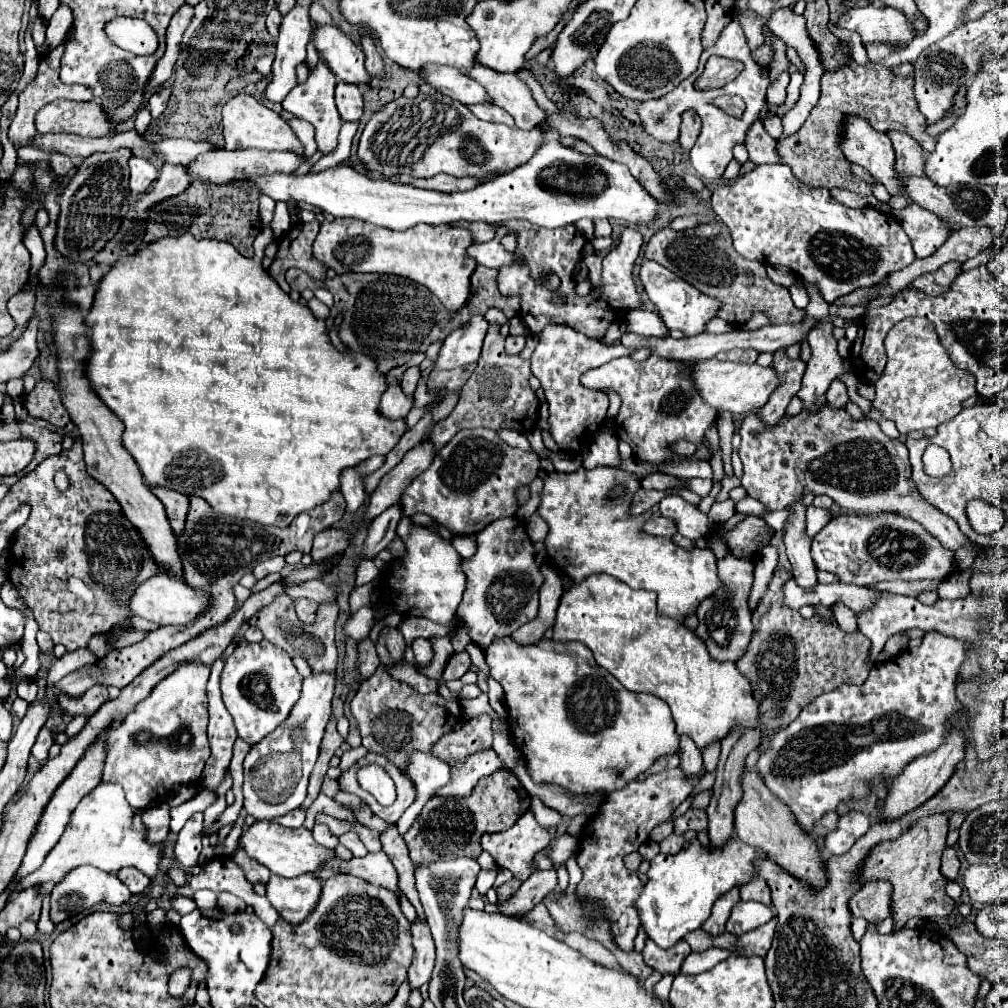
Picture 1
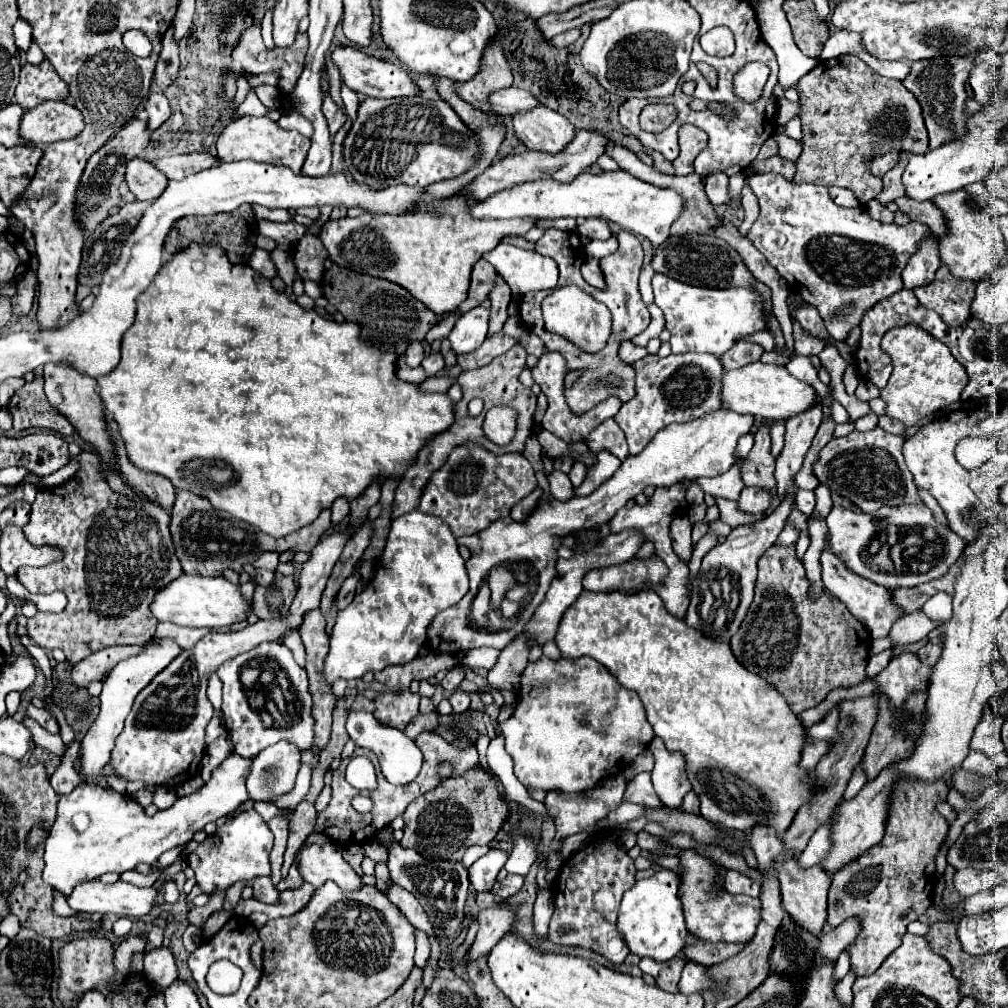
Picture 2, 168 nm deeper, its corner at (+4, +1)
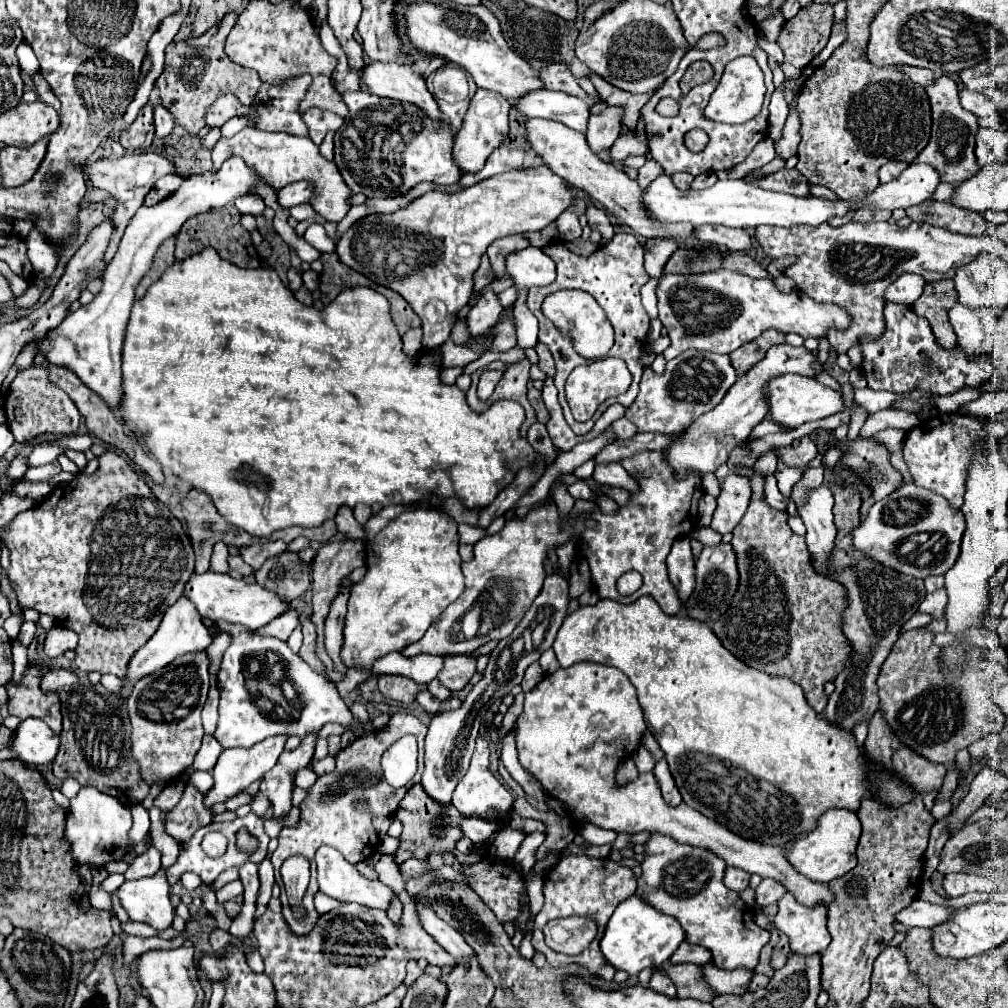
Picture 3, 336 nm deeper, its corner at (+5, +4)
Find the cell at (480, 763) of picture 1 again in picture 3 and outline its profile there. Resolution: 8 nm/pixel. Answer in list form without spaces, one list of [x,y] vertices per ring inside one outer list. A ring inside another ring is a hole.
[[[398,712],[390,718],[390,722],[382,728],[382,730],[376,730],[374,734],[370,732],[368,736],[364,738],[356,738],[350,746],[342,748],[338,754],[336,754],[336,768],[330,772],[330,774],[324,774],[324,776],[318,776],[318,780],[314,782],[314,786],[308,788],[308,796],[302,800],[302,804],[298,806],[300,808],[300,820],[296,826],[286,826],[282,828],[282,832],[278,834],[278,848],[274,850],[272,854],[272,864],[274,864],[274,870],[276,870],[276,884],[282,888],[282,878],[280,878],[280,866],[282,862],[288,858],[288,856],[294,856],[294,854],[302,854],[306,856],[311,862],[311,876],[310,886],[304,894],[304,904],[308,908],[308,914],[306,914],[306,922],[298,922],[298,918],[294,918],[292,914],[292,908],[288,904],[288,898],[286,898],[286,892],[282,890],[280,894],[280,900],[282,900],[282,914],[284,914],[284,920],[288,924],[290,930],[294,930],[296,936],[304,936],[304,934],[310,934],[316,926],[316,920],[318,920],[318,912],[316,912],[316,906],[314,906],[314,896],[318,892],[317,871],[314,861],[314,854],[320,846],[330,846],[330,848],[336,848],[344,858],[346,862],[350,864],[358,864],[358,862],[364,862],[368,860],[376,850],[378,850],[378,836],[374,836],[374,826],[372,826],[372,818],[374,816],[390,816],[394,814],[394,810],[398,808],[398,802],[400,798],[406,794],[406,788],[390,788],[388,782],[384,780],[384,774],[380,770],[380,758],[382,754],[386,752],[388,746],[392,746],[396,740],[400,740],[402,736],[406,734],[412,734],[416,736],[418,745],[418,770],[412,778],[412,782],[420,782],[420,776],[422,776],[422,766],[424,766],[424,738],[426,738],[426,724],[422,720],[418,720],[416,716],[412,714],[406,714],[406,712]],[[356,802],[366,802],[368,808],[370,808],[370,814],[364,814],[364,812],[358,812],[356,810]]]

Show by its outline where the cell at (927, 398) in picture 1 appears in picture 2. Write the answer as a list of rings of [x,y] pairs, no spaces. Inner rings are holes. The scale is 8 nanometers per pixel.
[[[907,323],[893,327],[885,333],[881,349],[893,361],[893,373],[879,393],[879,397],[887,403],[887,417],[901,421],[905,427],[913,427],[927,415],[961,401],[961,391],[969,381],[965,367],[951,355],[947,345],[939,343],[919,325]]]

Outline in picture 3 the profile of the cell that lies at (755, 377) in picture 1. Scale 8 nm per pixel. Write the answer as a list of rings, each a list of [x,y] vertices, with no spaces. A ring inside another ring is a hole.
[[[786,374],[786,376],[770,380],[768,400],[770,400],[772,420],[788,428],[798,428],[804,422],[820,420],[820,418],[826,418],[844,410],[844,400],[840,392],[834,392],[832,388],[822,386],[816,378],[800,378],[798,374]]]

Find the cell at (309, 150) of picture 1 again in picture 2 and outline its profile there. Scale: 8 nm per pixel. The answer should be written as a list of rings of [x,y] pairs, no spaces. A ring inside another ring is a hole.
[[[295,113],[281,115],[279,125],[281,125],[283,129],[295,129],[295,131],[299,131],[299,133],[301,133],[301,135],[305,135],[305,137],[311,137],[311,133],[313,133],[311,125],[309,125],[303,117],[299,117],[299,115],[295,115]]]

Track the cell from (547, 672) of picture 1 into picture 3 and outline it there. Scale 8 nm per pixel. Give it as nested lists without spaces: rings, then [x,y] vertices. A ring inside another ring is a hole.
[[[580,662],[578,666],[546,674],[536,688],[526,692],[524,712],[518,716],[516,724],[516,748],[522,768],[534,774],[542,788],[560,800],[578,824],[594,824],[618,834],[658,830],[682,844],[712,850],[724,858],[728,866],[780,882],[786,892],[808,908],[818,904],[828,906],[834,902],[830,886],[812,882],[798,874],[786,860],[782,848],[746,842],[744,838],[730,834],[730,830],[722,830],[718,822],[702,818],[698,810],[684,802],[676,808],[666,806],[653,771],[638,777],[631,785],[620,787],[616,784],[616,768],[622,752],[624,756],[630,756],[646,732],[636,690],[620,670],[594,662]],[[598,712],[604,714],[604,718],[594,726],[588,720]]]

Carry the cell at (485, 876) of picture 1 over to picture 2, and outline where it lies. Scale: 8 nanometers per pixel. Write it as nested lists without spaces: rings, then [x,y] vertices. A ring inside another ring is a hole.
[[[491,849],[487,855],[477,859],[469,867],[469,881],[475,887],[475,891],[491,891],[491,887],[495,885],[497,873],[505,865],[505,861],[507,861],[507,855],[503,855],[499,849],[497,851]]]

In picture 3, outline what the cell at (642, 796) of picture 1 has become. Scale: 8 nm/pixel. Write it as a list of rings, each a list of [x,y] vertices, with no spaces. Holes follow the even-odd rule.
[[[560,852],[558,856],[558,862],[544,874],[544,886],[542,886],[542,892],[544,892],[544,906],[542,910],[536,914],[534,918],[534,932],[532,932],[532,946],[536,952],[542,952],[546,956],[546,962],[550,966],[568,966],[568,964],[578,964],[578,966],[584,966],[588,968],[588,972],[592,976],[598,976],[606,982],[612,982],[614,978],[614,970],[610,970],[606,966],[606,962],[602,962],[602,954],[598,954],[598,942],[604,934],[604,928],[612,916],[612,912],[616,910],[616,906],[630,898],[636,890],[636,876],[632,874],[630,868],[624,868],[620,866],[618,862],[614,860],[608,860],[608,858],[588,858],[588,856],[580,856],[580,854],[566,854],[566,852]],[[558,916],[590,916],[598,922],[598,936],[594,938],[594,942],[582,950],[580,954],[576,956],[564,956],[564,954],[556,954],[554,950],[550,950],[546,944],[544,944],[544,934],[542,934],[542,928],[546,926],[548,920],[554,920]]]

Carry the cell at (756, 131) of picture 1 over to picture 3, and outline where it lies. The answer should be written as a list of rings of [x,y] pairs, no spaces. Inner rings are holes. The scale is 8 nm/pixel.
[[[782,168],[776,174],[756,180],[756,184],[764,190],[776,190],[776,192],[786,192],[786,194],[808,194],[808,188],[810,188],[806,178],[796,168],[792,170]]]

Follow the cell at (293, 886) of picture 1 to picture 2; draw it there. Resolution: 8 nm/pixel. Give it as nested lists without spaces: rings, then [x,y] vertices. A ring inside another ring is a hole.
[[[257,877],[251,881],[253,887],[253,897],[263,901],[263,903],[277,903],[279,901],[279,891],[271,883],[271,877]]]

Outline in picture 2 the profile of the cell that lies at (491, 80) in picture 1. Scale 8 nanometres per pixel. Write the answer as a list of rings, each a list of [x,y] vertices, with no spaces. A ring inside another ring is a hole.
[[[537,105],[511,117],[515,135],[535,151],[559,153],[575,135],[575,127],[557,111]]]

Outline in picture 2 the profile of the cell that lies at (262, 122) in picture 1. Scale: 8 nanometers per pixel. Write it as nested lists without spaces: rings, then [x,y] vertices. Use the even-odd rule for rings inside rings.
[[[245,115],[231,121],[223,129],[223,133],[217,139],[217,155],[227,163],[239,161],[239,159],[253,159],[253,161],[263,161],[263,163],[273,163],[273,165],[285,165],[285,167],[291,167],[293,173],[299,173],[305,163],[309,145],[311,141],[307,137],[303,137],[297,131],[287,131],[279,127],[269,117]]]

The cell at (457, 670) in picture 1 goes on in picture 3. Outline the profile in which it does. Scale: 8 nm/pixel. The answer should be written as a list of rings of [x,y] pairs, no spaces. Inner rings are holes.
[[[472,654],[446,656],[444,666],[438,672],[438,680],[442,686],[450,688],[452,692],[458,692],[470,682],[474,674],[476,674],[476,658]]]

